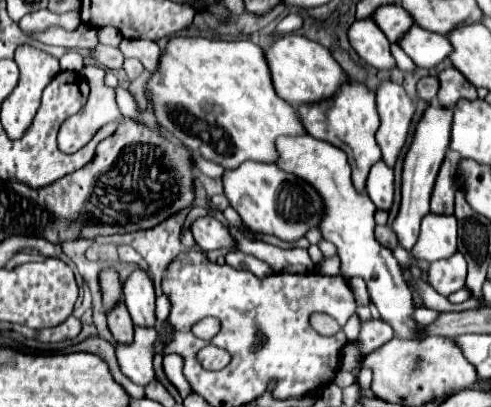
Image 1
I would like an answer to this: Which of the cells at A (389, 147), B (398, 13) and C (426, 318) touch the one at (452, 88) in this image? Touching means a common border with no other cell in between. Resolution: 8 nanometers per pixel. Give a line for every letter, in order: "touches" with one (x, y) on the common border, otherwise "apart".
A: apart
B: apart
C: apart

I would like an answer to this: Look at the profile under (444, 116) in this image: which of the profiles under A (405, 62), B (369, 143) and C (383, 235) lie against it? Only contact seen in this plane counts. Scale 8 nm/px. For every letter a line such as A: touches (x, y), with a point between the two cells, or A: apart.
A: apart
B: apart
C: touches (396, 235)

